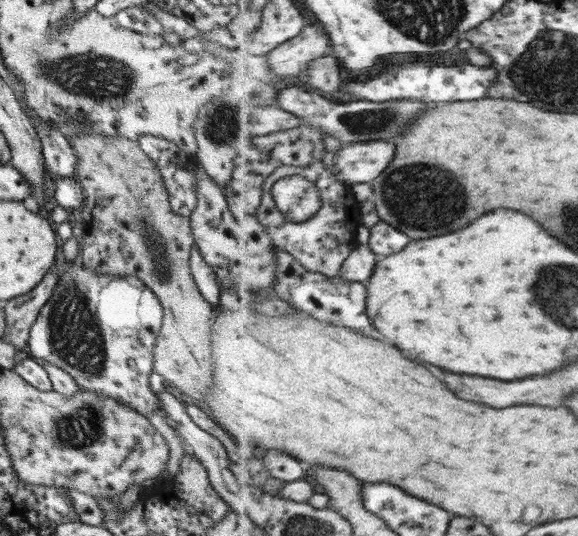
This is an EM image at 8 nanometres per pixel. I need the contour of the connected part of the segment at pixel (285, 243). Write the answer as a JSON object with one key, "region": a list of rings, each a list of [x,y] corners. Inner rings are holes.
{"region":[[[323,160],[313,161],[307,166],[280,166],[264,179],[263,183],[263,200],[256,213],[254,226],[264,227],[265,232],[273,239],[273,246],[292,254],[307,270],[336,279],[350,256],[350,251],[354,249],[354,247],[342,247],[342,245],[356,245],[356,229],[364,225],[364,221],[360,223],[360,219],[356,219],[359,202],[354,199],[356,194],[352,193],[350,186],[338,181],[337,176],[327,169]],[[289,176],[303,176],[313,182],[320,193],[321,210],[304,223],[290,222],[286,214],[278,209],[273,196],[275,184]]]}

